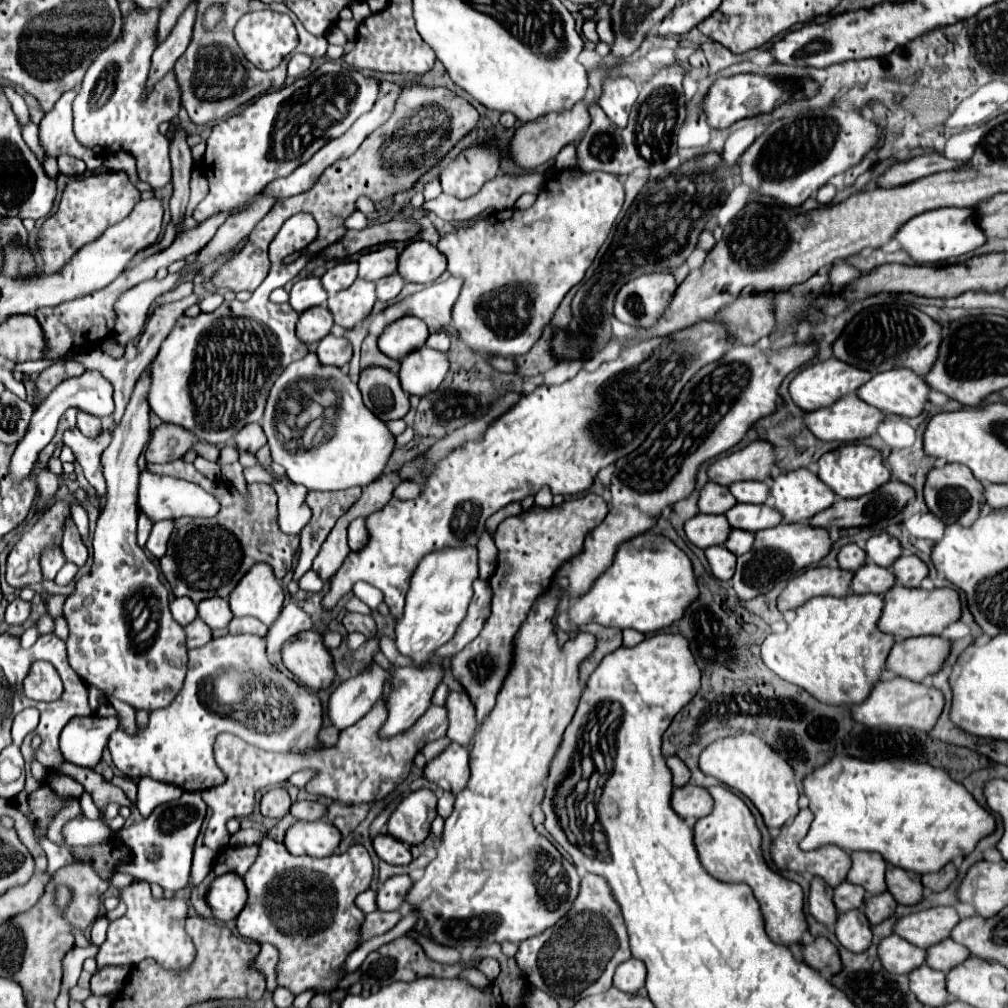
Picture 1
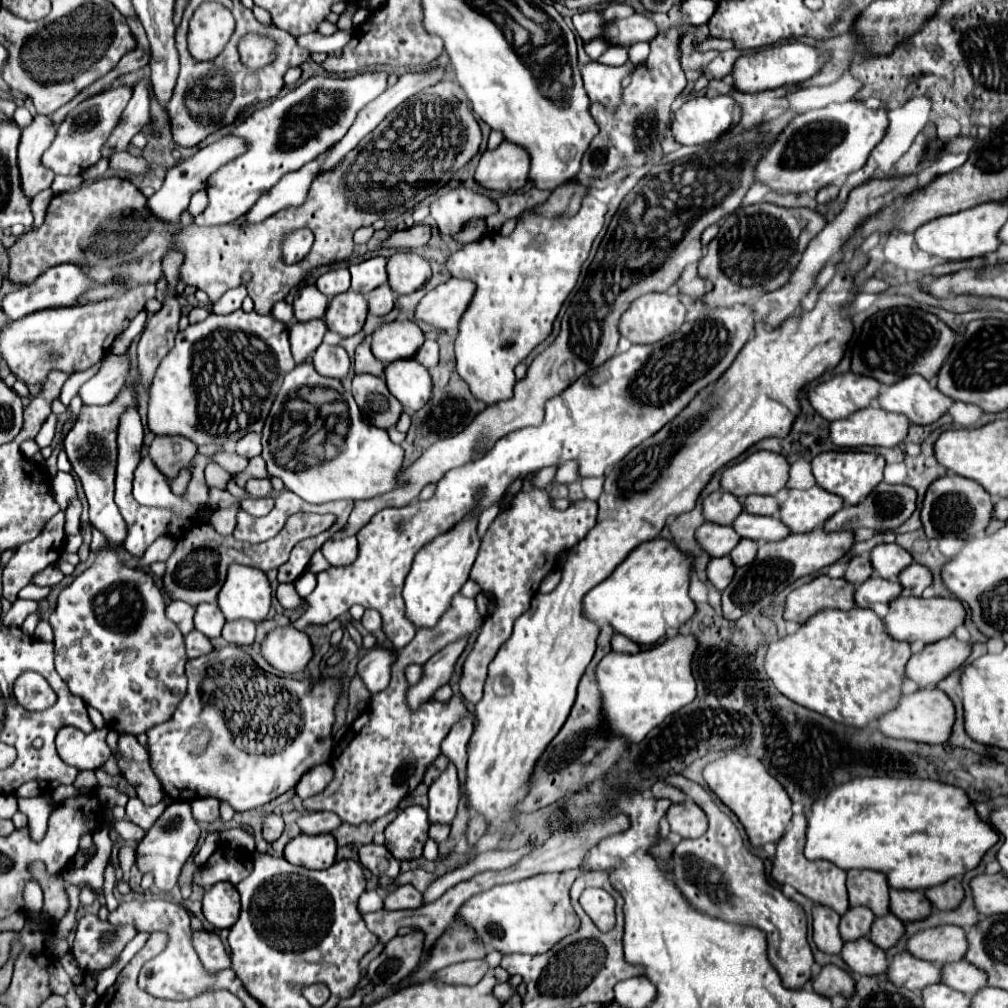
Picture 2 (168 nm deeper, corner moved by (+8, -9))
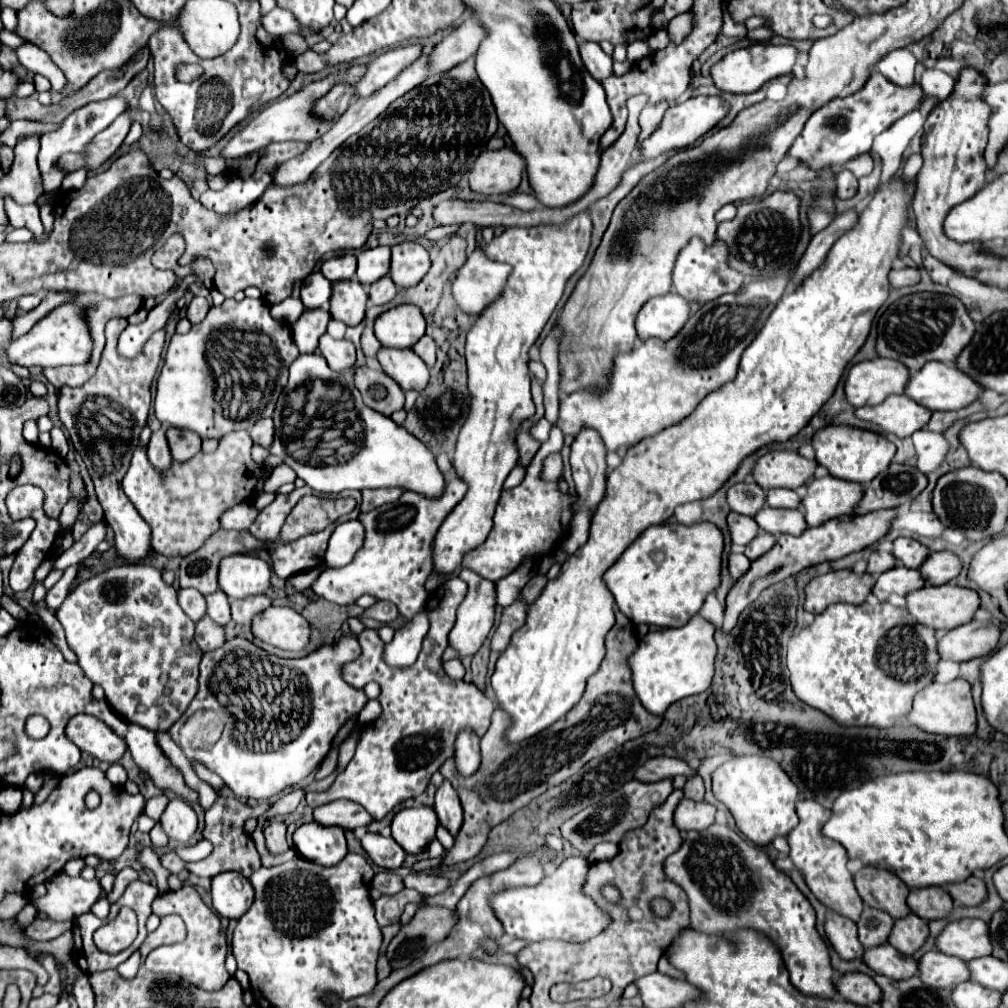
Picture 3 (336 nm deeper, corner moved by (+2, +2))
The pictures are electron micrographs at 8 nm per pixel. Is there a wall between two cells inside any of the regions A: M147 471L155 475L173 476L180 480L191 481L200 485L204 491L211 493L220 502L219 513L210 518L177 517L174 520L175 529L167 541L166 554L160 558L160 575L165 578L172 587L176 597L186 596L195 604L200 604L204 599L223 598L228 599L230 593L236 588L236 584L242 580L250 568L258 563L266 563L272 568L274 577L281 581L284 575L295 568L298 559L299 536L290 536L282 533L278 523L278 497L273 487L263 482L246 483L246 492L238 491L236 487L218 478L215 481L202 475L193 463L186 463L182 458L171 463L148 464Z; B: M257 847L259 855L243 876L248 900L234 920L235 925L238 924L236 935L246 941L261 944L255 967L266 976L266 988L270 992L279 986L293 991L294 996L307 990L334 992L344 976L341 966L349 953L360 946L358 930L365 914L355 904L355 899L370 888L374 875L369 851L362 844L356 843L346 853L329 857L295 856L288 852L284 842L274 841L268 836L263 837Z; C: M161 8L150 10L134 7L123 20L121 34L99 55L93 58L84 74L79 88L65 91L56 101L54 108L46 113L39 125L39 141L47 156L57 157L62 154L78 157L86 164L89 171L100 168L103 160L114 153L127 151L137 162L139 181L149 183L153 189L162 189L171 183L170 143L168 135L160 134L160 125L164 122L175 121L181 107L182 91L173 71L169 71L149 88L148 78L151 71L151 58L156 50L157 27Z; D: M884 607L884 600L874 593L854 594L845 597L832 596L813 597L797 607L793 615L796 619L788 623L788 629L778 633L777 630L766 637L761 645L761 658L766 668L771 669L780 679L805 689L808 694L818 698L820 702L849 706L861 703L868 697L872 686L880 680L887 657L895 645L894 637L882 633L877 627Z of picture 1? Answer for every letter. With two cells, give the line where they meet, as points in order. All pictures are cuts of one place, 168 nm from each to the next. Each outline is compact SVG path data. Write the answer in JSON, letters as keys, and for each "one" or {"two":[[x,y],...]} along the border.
{"A":"one","B":{"two":[[261,944],[263,942],[270,942],[278,951],[276,979],[279,985]]},"C":{"two":[[78,89],[72,101],[73,134],[83,146],[90,148],[103,159]]},"D":"one"}

